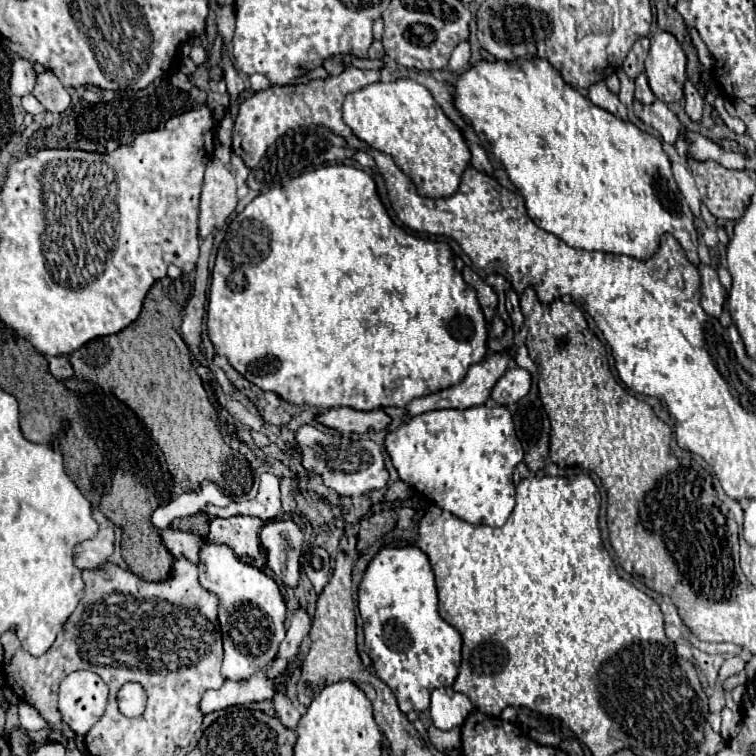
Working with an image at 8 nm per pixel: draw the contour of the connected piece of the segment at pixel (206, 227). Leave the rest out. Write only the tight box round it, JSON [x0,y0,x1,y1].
[199,158,237,240]

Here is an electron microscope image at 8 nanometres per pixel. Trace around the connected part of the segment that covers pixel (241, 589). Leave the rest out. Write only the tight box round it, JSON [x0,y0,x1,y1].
[199,544,287,680]

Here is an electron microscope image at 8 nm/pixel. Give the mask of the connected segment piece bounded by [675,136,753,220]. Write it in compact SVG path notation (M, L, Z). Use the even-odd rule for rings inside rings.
M679 136L677 142L675 142L675 148L677 148L677 154L683 156L689 164L689 170L695 178L695 184L697 184L697 190L701 194L701 202L709 208L709 212L717 218L717 220L739 220L743 216L743 210L747 208L747 202L753 194L753 180L749 176L747 170L729 170L725 166L721 166L719 162L715 160L695 160L689 150L691 150L691 144L685 136Z

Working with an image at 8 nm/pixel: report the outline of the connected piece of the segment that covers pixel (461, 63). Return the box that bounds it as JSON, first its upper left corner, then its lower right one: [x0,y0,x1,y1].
[447,42,469,72]

